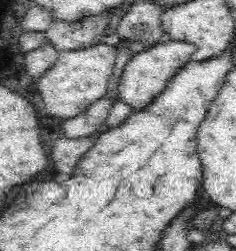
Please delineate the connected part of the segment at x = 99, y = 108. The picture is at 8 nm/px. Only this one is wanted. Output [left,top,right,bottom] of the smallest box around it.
[63,96,119,139]

